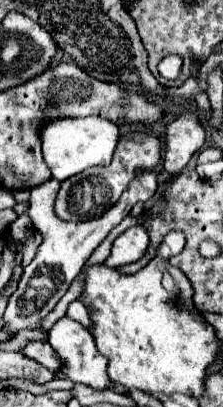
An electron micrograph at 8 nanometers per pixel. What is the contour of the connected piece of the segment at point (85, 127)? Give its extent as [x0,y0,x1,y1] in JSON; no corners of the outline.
[38,115,120,181]

